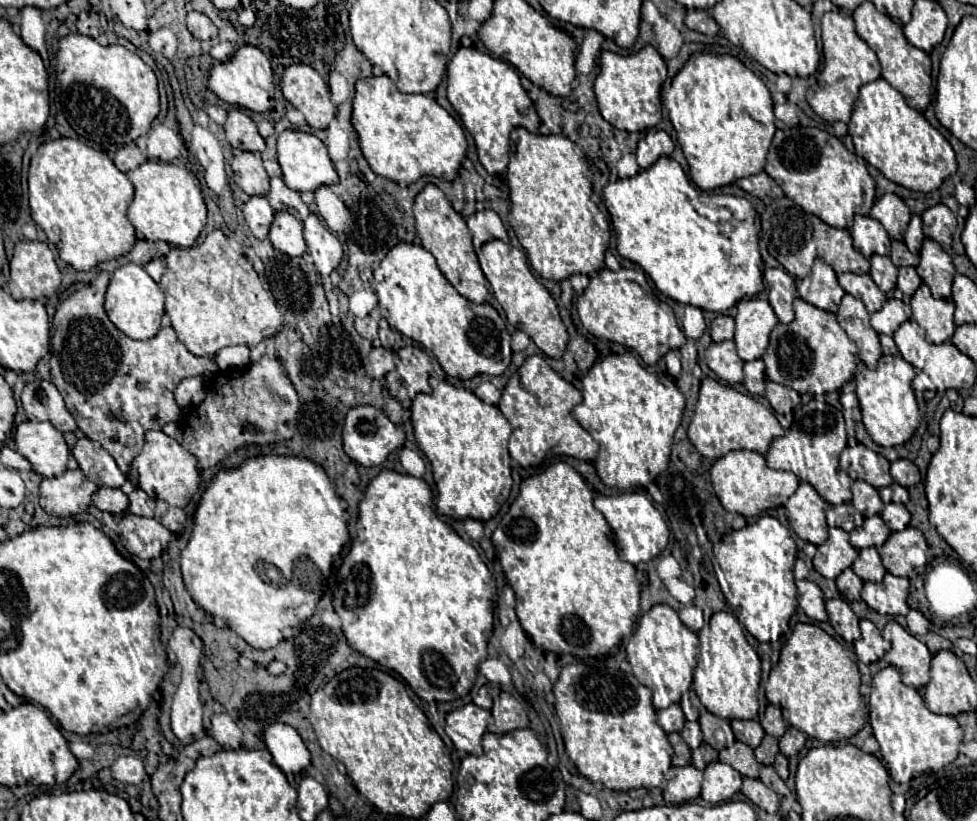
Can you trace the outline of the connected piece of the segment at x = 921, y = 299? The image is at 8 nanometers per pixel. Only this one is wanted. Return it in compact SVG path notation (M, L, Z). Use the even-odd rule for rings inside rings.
M922 284L912 296L912 316L918 326L924 330L926 340L932 344L948 342L956 330L954 326L954 302L936 300L930 294L930 288Z

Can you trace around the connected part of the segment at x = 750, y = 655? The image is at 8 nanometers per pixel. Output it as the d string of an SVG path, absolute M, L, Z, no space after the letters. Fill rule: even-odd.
M716 612L698 633L700 652L694 670L694 692L716 716L752 720L758 716L761 660L748 644L740 622L728 612Z

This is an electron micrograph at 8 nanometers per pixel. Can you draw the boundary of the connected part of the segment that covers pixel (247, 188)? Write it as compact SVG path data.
M236 152L232 160L234 182L240 186L242 192L250 196L264 196L268 192L268 174L262 166L260 154L254 152Z

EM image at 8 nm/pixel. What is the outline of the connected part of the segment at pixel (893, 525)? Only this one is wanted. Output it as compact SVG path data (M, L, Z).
M886 504L886 508L882 510L882 518L888 524L890 530L904 530L910 524L910 512L904 508L904 504Z

